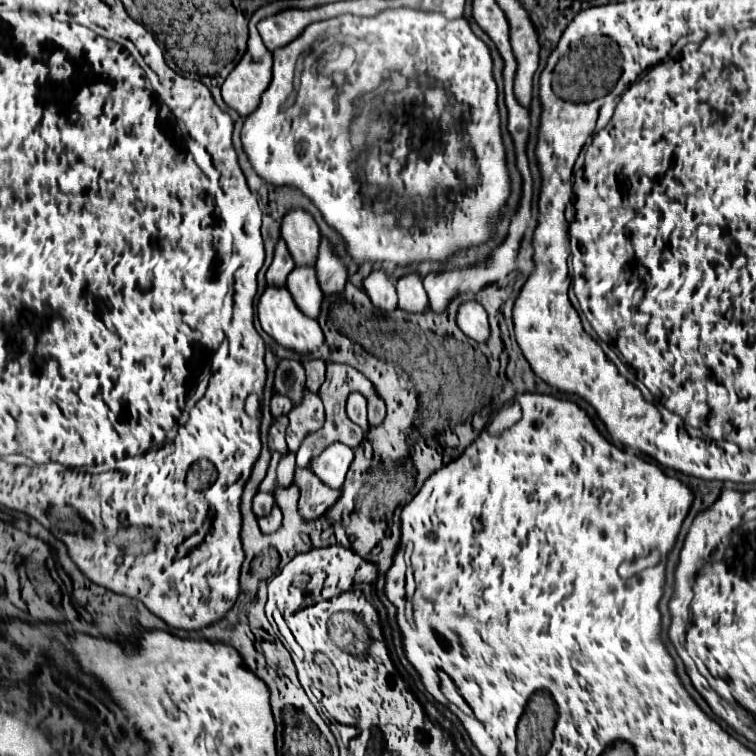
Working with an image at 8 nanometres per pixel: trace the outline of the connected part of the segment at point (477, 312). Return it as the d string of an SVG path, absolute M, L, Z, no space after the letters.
M466 302L466 304L460 306L458 326L468 338L472 338L472 340L476 340L480 344L488 342L488 338L490 338L488 314L478 302Z

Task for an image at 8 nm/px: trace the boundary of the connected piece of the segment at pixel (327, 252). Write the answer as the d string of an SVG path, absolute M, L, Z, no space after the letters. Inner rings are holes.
M326 238L320 242L320 254L316 260L316 274L320 288L326 296L336 296L342 294L344 284L346 284L346 268L338 256L330 250L330 244Z

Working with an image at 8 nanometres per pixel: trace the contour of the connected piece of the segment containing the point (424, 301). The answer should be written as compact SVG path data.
M408 274L398 280L398 306L406 312L424 312L428 310L428 294L422 286L422 278L418 274Z

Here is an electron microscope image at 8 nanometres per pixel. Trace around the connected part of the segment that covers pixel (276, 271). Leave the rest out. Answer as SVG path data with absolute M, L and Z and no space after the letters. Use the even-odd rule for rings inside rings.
M280 240L276 244L276 254L274 254L274 262L270 264L268 272L266 272L266 282L270 286L276 286L276 288L286 288L286 278L288 274L294 270L294 262L292 262L292 256L286 248L286 242Z

